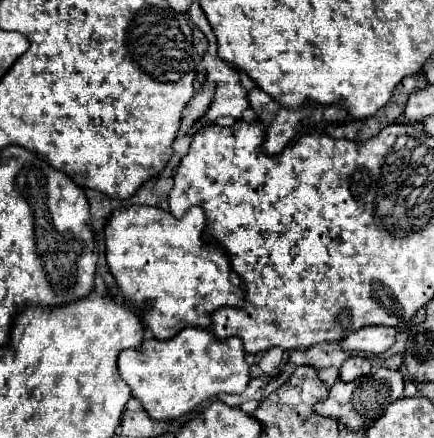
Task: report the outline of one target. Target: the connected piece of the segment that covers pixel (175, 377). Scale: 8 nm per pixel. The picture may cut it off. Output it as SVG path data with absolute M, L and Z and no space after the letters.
M184 327L168 341L150 339L142 347L124 349L118 357L118 369L152 419L174 419L218 393L242 393L250 381L244 355L240 337L218 339L210 329Z

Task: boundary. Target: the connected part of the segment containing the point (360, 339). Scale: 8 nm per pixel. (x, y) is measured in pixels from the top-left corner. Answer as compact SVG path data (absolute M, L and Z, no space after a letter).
M364 327L356 333L352 333L350 337L346 337L344 341L340 341L340 345L346 349L346 351L366 351L366 353L384 353L392 347L394 343L394 337L396 337L396 329L392 327Z

